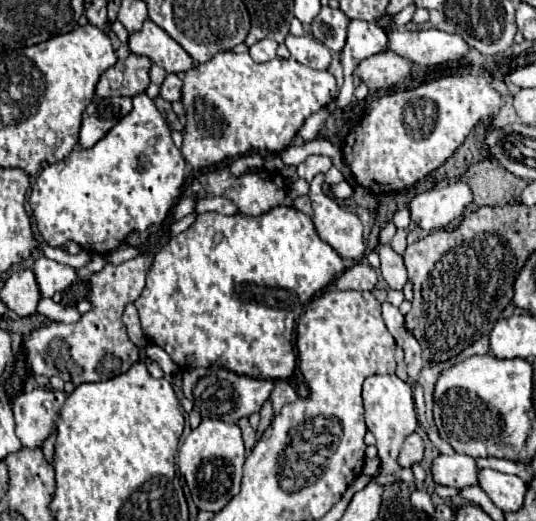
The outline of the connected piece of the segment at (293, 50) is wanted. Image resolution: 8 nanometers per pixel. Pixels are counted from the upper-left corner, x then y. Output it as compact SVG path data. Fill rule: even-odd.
M288 34L286 46L288 46L288 50L290 50L290 54L296 62L300 62L304 66L310 66L314 70L328 70L328 66L332 62L330 50L312 36L292 36L292 34Z

